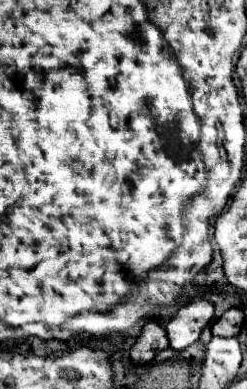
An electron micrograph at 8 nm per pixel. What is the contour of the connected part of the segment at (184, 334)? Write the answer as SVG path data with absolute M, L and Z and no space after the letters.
M193 298L177 310L177 314L167 324L167 334L171 348L183 350L199 340L203 326L213 318L213 302L207 298Z

